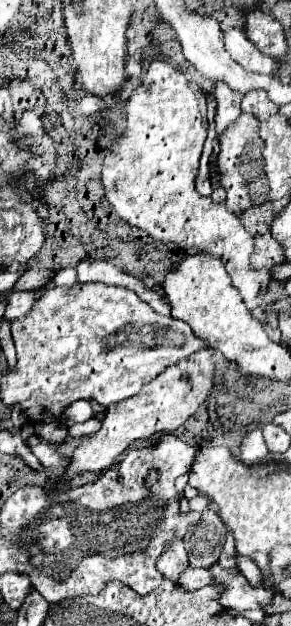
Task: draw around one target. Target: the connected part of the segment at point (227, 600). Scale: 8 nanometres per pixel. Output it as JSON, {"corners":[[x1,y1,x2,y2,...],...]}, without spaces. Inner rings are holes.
{"corners":[[218,564,212,566,212,586,220,588,220,604,232,610,252,610,260,608,260,604,270,602,272,592,258,586,250,586,248,580,238,572,236,566,220,568]]}

